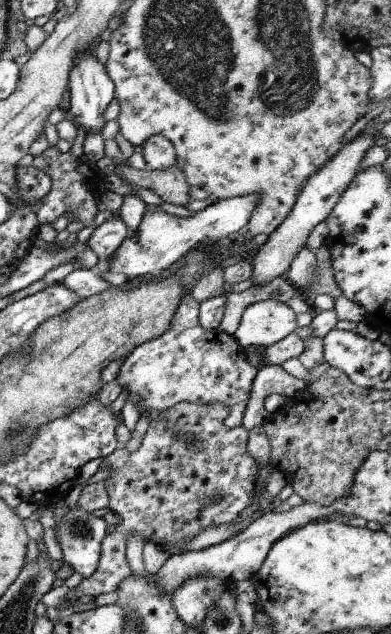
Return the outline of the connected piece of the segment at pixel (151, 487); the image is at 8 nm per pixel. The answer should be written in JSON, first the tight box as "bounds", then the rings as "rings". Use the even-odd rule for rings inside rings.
{"bounds":[42,403,259,608],"rings":[[[189,403],[175,404],[158,421],[150,421],[146,432],[136,450],[129,453],[117,446],[108,456],[102,457],[99,468],[108,469],[108,477],[103,480],[107,492],[107,508],[120,516],[120,521],[104,535],[100,545],[100,557],[96,570],[82,579],[77,587],[68,589],[65,585],[52,587],[42,595],[44,606],[56,608],[59,604],[68,604],[68,599],[82,594],[96,597],[105,592],[114,592],[118,583],[131,572],[125,555],[125,540],[130,533],[136,533],[143,544],[150,540],[150,534],[168,534],[168,544],[189,541],[204,527],[212,523],[229,523],[234,521],[242,510],[253,504],[255,500],[256,480],[259,468],[255,460],[247,454],[248,431],[245,428],[228,429],[222,420],[228,416],[228,407],[224,403]],[[186,439],[196,439],[201,446],[192,449]]]}

